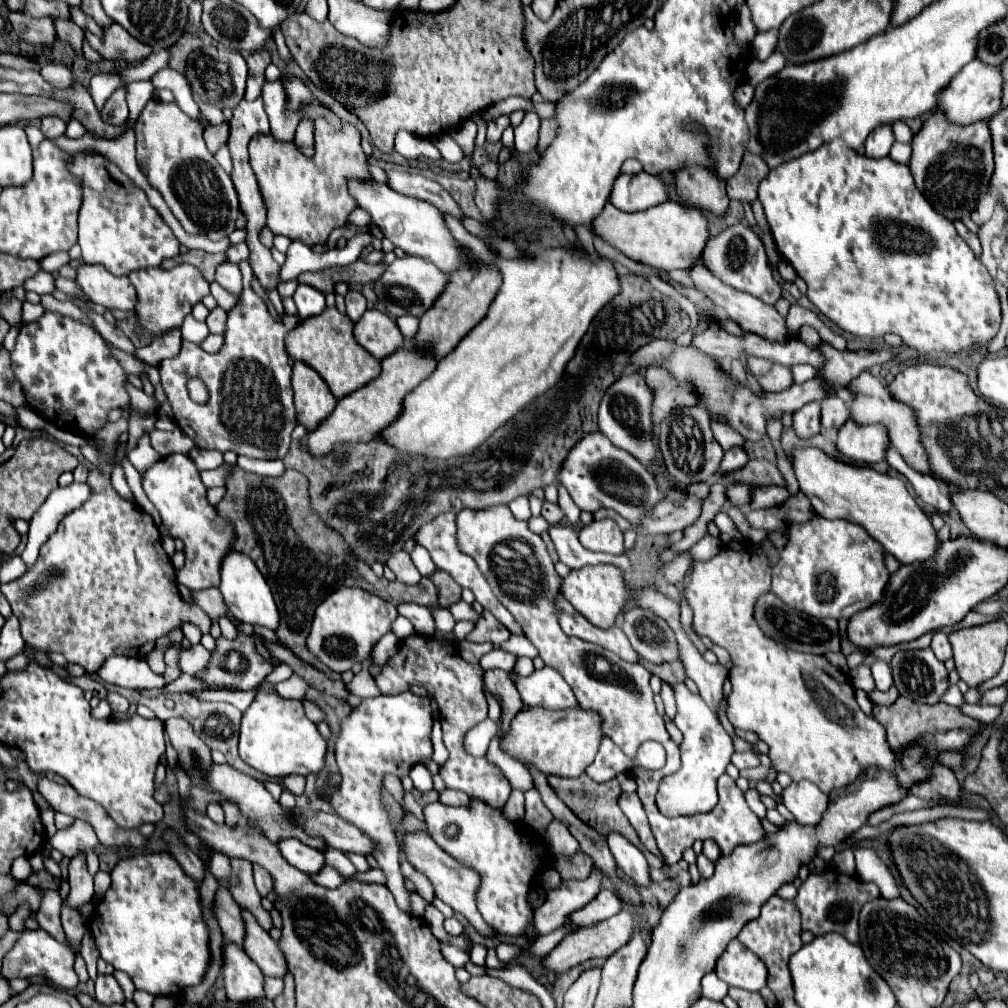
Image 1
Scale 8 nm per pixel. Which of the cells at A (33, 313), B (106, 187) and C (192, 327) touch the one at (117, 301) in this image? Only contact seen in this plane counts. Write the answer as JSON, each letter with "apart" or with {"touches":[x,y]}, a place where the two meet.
{"A":"apart","B":{"touches":[106,269]},"C":"apart"}

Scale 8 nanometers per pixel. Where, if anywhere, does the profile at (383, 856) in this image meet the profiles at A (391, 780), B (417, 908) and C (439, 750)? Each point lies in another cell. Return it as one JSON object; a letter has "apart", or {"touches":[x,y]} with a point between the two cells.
{"A":{"touches":[386,774]},"B":{"touches":[407,902]},"C":{"touches":[431,739]}}

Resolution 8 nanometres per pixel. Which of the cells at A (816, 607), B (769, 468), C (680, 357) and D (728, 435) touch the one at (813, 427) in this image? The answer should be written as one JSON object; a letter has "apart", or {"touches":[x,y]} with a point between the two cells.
{"A":"apart","B":"apart","C":{"touches":[806,403]},"D":"apart"}

